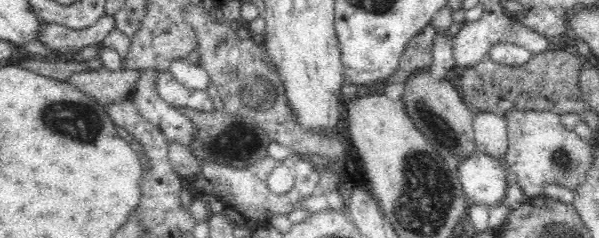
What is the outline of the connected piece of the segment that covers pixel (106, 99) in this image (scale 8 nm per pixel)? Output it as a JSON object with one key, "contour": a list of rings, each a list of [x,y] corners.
{"contour":[[[106,67],[82,70],[68,76],[68,82],[107,107],[112,102],[130,99],[142,70],[110,71]]]}

